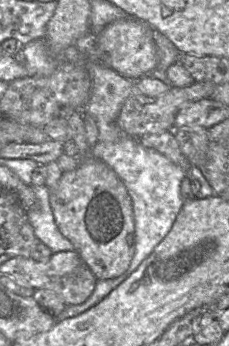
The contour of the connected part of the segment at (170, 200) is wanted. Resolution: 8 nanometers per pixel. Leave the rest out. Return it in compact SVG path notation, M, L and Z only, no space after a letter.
M87 60L85 61L85 68L89 73L91 79L91 90L87 102L84 106L84 111L89 114L97 123L98 128L98 141L96 144L88 151L85 156L75 158L68 156L66 153L62 153L57 159L58 167L61 172L67 172L74 170L78 165L86 158L95 158L106 165L108 165L123 182L126 190L130 196L133 209L133 220L135 229L135 245L134 254L131 259L130 265L126 272L117 278L98 280L96 286L89 296L89 298L82 304L67 306L57 317L57 320L64 320L68 318L75 317L88 309L92 308L103 300L112 290L119 286L123 281L125 281L146 259L154 250L154 248L165 238L165 236L171 230L179 212L181 211L184 203L186 202L181 196L180 186L183 179L187 176L187 173L173 164L169 159L160 154L159 152L146 148L140 144L137 138L131 137L124 133L116 124L117 117L119 115L122 104L130 94L131 88L134 81L127 79L114 71L112 68L102 64L99 61Z

